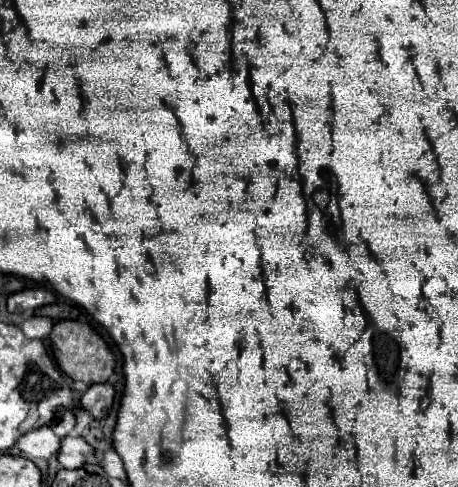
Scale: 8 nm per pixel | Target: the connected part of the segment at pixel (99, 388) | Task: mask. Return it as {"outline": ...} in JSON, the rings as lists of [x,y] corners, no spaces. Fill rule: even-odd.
{"outline":[[[102,383],[102,385],[92,385],[84,395],[82,395],[82,407],[94,415],[96,419],[102,419],[110,413],[112,405],[114,405],[114,387],[110,383]]]}

